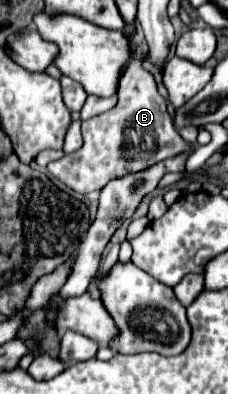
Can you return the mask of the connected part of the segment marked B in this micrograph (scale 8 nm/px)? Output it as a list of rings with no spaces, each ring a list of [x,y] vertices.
[[[146,39],[145,42],[132,42],[132,47],[134,59],[120,78],[116,107],[82,121],[82,147],[46,165],[50,175],[66,183],[76,193],[100,191],[110,179],[144,171],[172,155],[180,155],[182,151],[192,153],[198,147],[198,143],[190,143],[180,137],[166,111],[166,99],[156,89],[154,77],[142,69],[141,56],[148,52]]]

